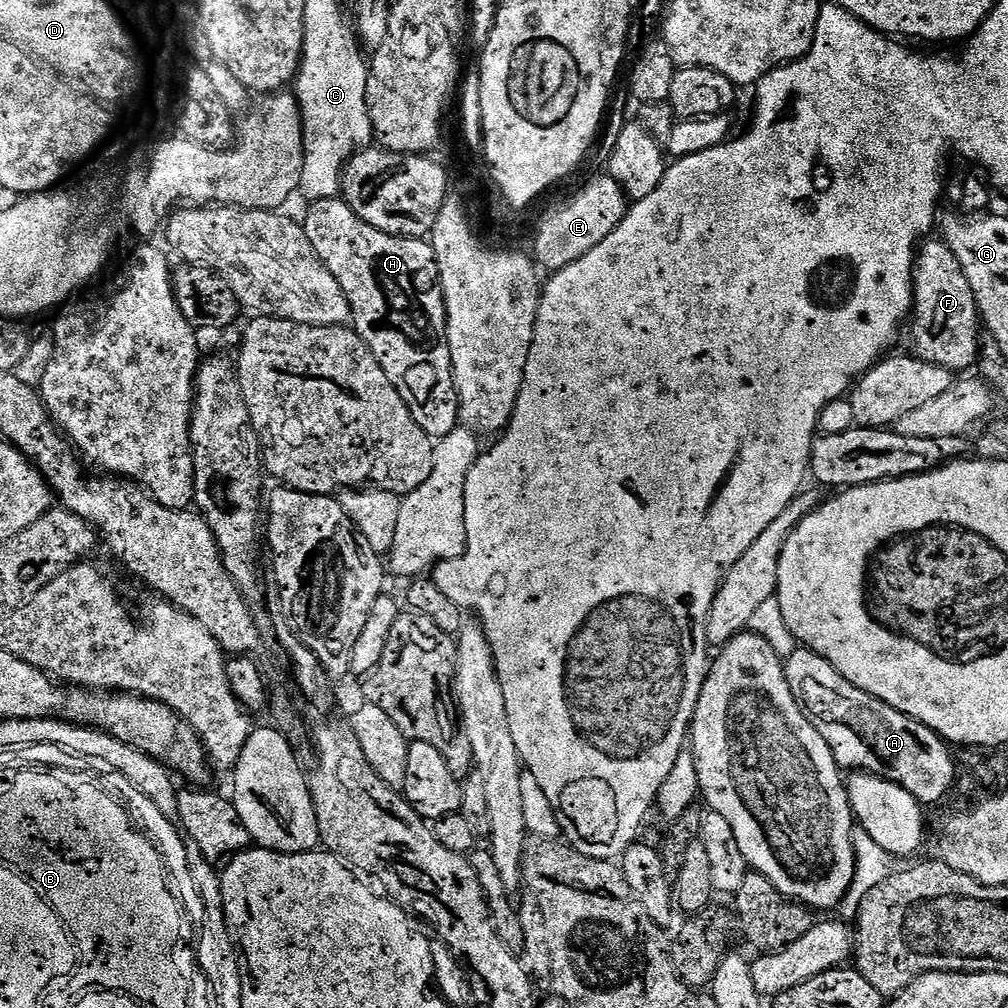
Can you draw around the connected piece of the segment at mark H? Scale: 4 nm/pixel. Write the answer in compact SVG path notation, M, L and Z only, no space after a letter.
M340 198L319 201L317 208L320 209L308 221L303 221L302 227L318 258L328 267L330 274L334 274L338 286L342 286L352 307L354 330L366 342L382 370L386 370L386 378L390 378L394 390L398 390L402 402L406 402L414 422L422 426L433 442L446 438L446 434L460 424L460 403L448 345L448 311L431 243L424 238L386 234L362 222L362 218L358 218L350 205Z

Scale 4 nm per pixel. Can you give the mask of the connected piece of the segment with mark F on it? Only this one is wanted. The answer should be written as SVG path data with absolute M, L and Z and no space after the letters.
M929 239L918 248L914 269L914 311L910 316L912 324L912 344L915 355L927 364L937 364L948 368L953 374L964 374L968 367L977 363L982 347L982 321L976 309L974 290L970 290L970 282L966 282L966 274L943 239Z

